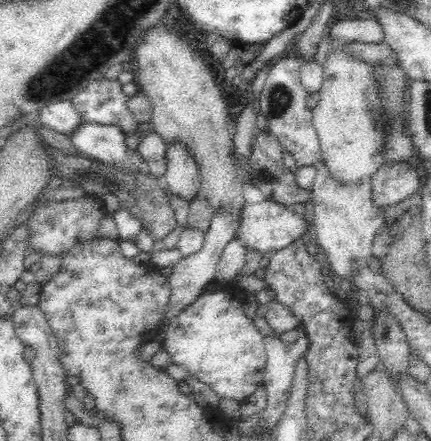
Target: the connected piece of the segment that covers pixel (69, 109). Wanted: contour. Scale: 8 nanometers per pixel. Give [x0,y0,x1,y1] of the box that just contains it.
[39,100,83,136]

